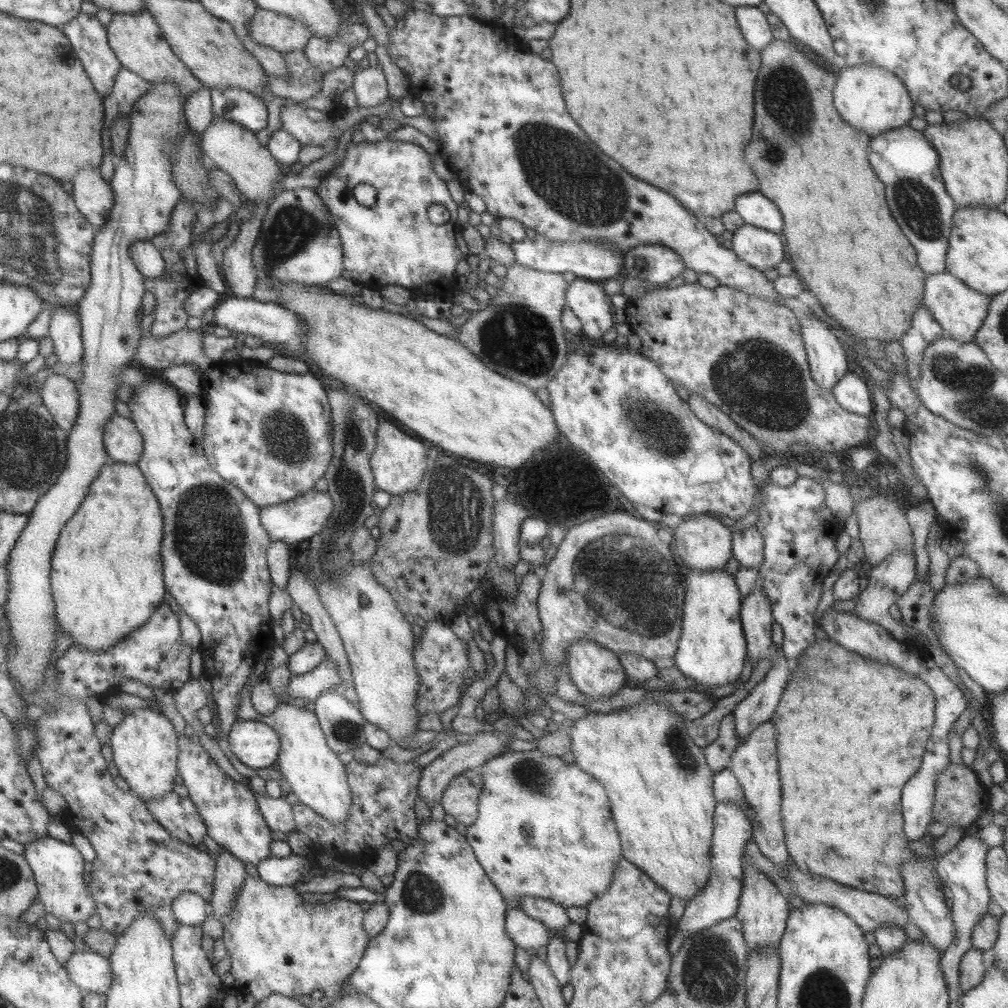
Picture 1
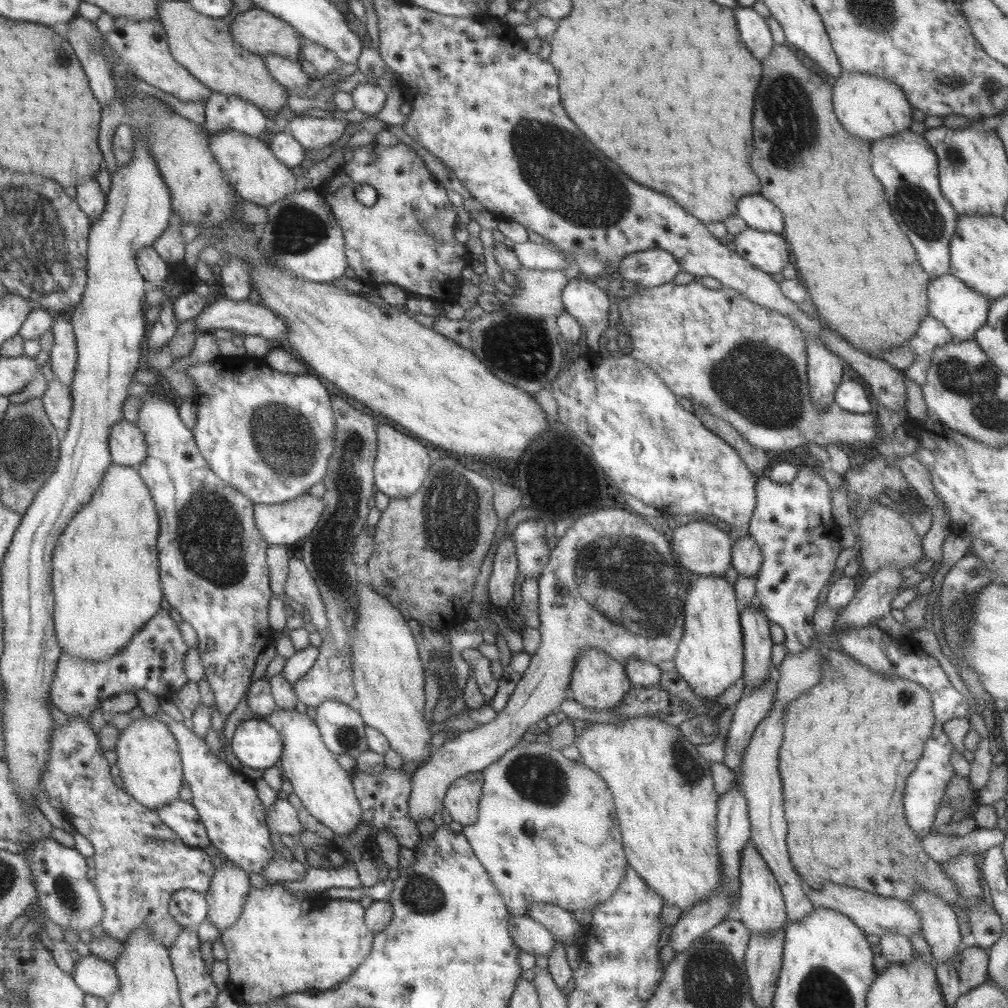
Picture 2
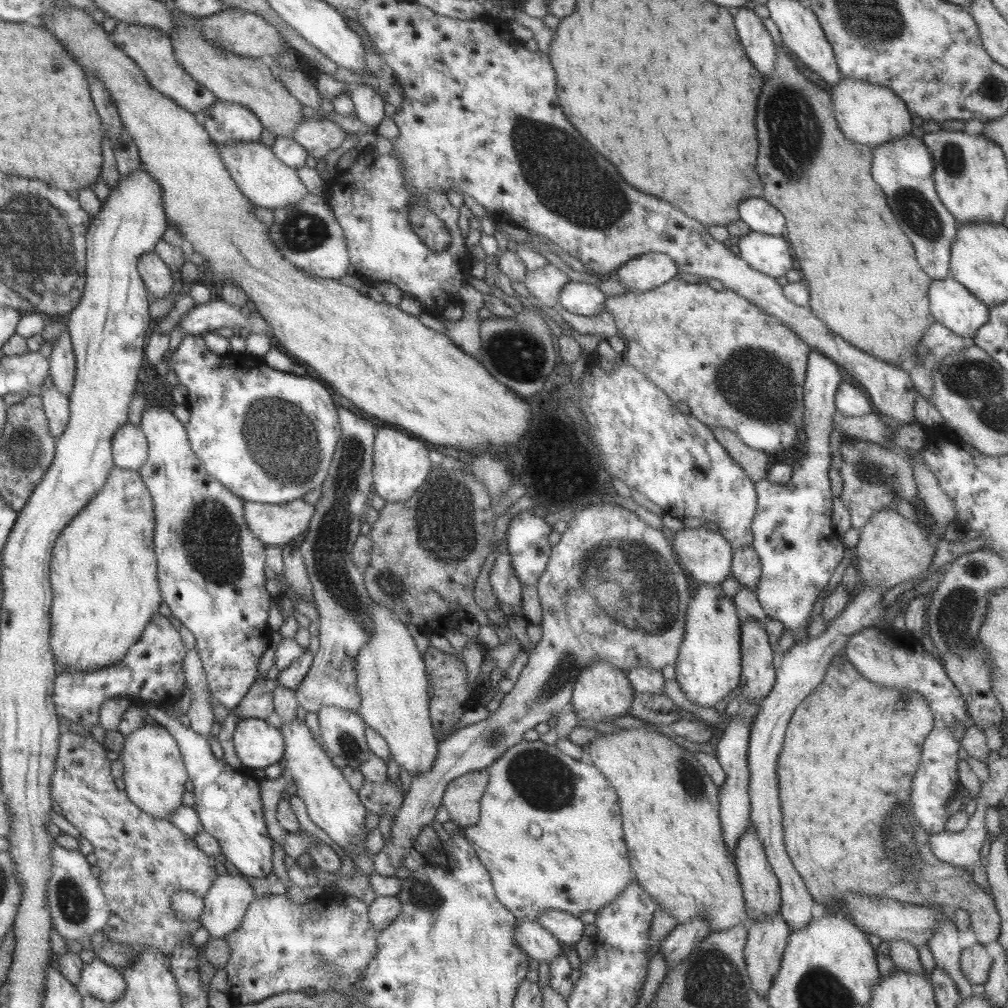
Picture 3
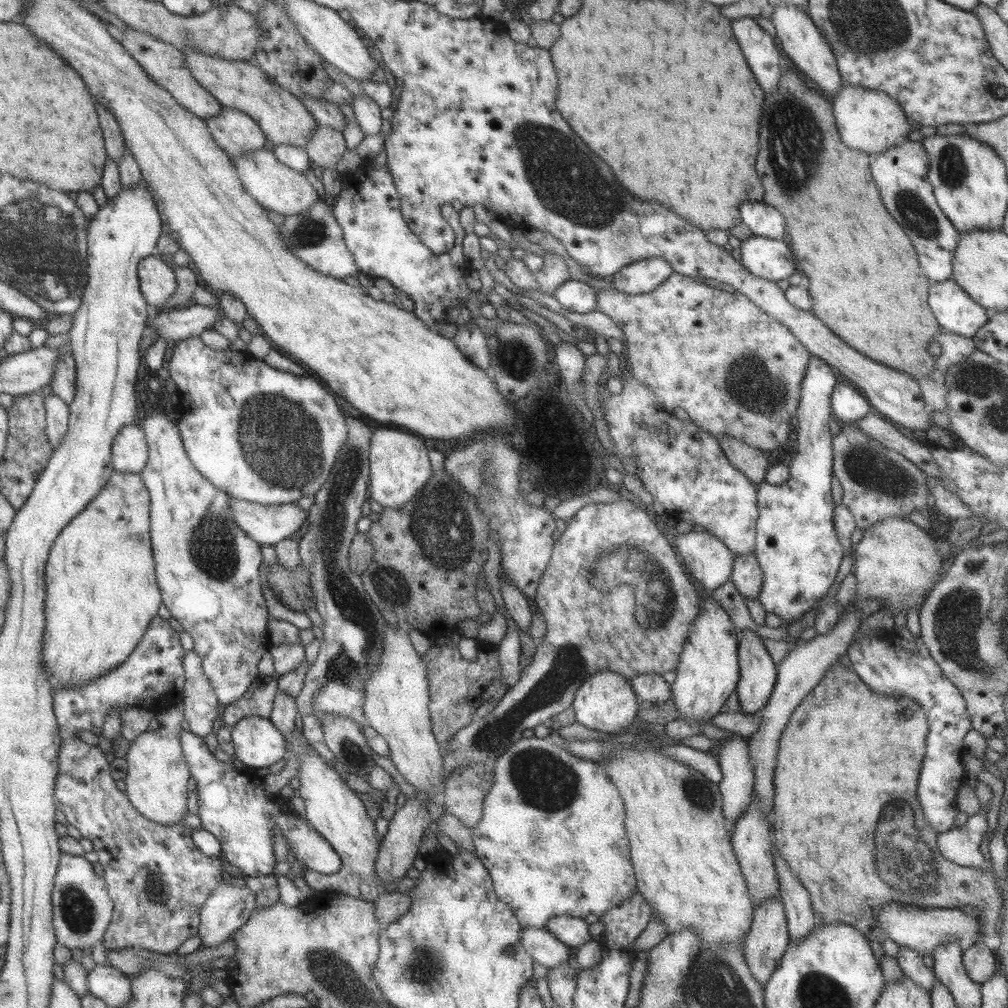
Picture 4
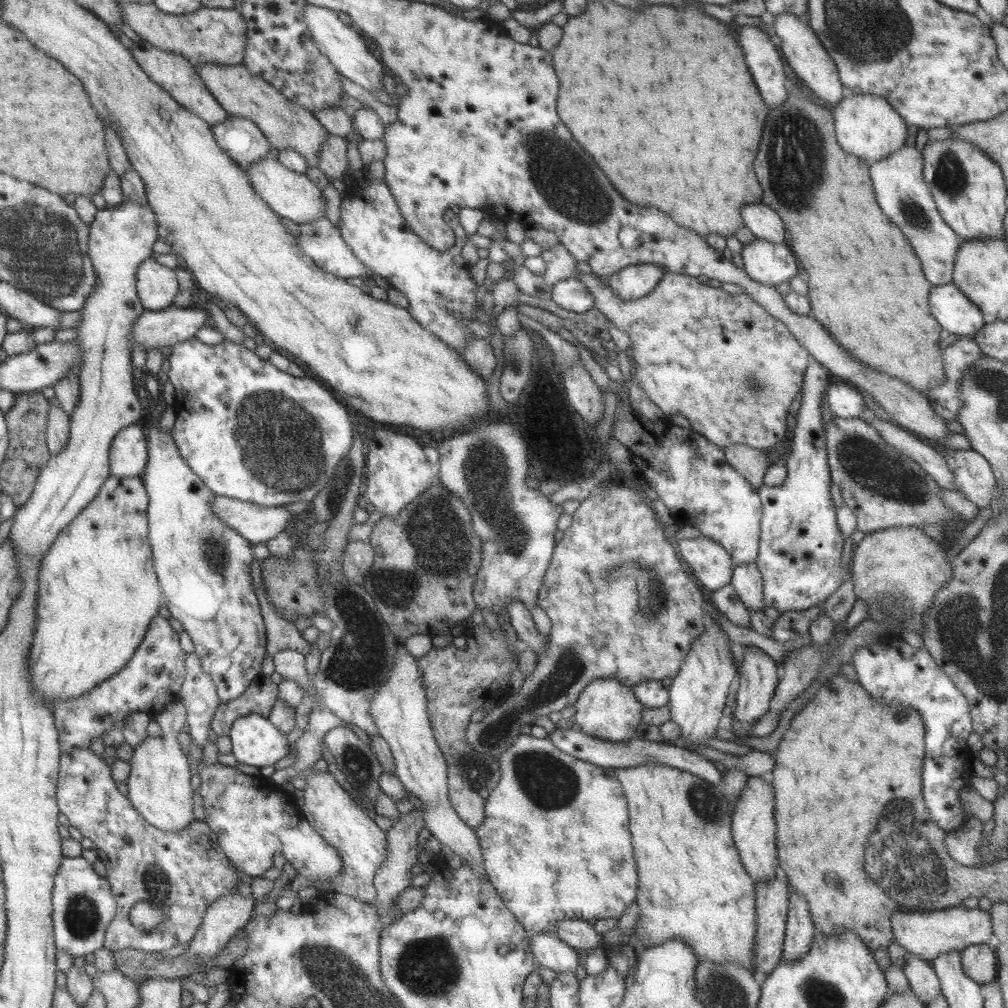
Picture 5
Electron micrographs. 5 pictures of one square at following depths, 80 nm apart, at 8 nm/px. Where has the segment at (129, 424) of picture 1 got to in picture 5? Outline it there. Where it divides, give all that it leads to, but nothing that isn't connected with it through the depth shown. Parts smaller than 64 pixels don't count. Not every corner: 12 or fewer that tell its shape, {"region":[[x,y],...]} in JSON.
{"region":[[141,422],[121,428],[108,450],[110,476],[148,464]]}

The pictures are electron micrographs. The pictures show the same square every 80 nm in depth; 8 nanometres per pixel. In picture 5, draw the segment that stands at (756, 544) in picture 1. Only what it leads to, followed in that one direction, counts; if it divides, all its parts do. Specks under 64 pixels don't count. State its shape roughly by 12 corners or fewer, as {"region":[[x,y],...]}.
{"region":[[754,562],[735,564],[730,585],[749,611],[765,607]]}

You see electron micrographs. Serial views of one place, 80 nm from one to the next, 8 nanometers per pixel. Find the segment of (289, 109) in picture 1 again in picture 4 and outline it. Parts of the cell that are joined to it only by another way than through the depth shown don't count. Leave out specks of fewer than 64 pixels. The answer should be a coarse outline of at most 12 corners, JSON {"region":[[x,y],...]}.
{"region":[[318,126],[304,149],[314,166],[334,168],[346,148],[341,132]]}

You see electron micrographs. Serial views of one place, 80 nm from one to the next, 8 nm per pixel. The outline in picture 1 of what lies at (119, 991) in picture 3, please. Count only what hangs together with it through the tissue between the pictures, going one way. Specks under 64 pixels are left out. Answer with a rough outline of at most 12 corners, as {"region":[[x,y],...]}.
{"region":[[87,946],[63,968],[82,991],[105,995],[109,961]]}

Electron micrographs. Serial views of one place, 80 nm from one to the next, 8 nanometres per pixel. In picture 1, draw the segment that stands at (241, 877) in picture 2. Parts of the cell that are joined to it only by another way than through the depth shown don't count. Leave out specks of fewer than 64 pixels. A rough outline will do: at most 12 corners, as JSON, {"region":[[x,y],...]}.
{"region":[[224,848],[207,902],[212,917],[228,915],[247,874]]}

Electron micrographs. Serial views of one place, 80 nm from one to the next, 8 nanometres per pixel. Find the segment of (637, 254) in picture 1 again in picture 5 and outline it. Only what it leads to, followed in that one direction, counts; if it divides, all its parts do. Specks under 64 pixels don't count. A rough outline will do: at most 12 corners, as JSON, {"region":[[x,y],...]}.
{"region":[[634,264],[609,276],[621,300],[651,292],[665,274],[658,264]]}

